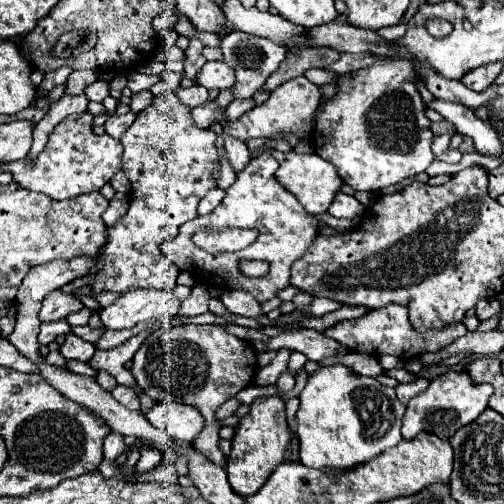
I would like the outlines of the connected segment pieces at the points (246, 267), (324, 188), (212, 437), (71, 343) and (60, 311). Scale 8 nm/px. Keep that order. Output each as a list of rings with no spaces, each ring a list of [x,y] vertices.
[[[238,261],[238,269],[242,275],[246,277],[264,277],[268,271],[268,263],[266,261]]]
[[[294,151],[290,153],[272,153],[274,159],[280,163],[278,171],[276,171],[276,179],[290,191],[296,195],[296,199],[304,205],[304,209],[310,213],[310,215],[320,215],[320,213],[326,213],[334,195],[340,191],[340,187],[344,185],[342,177],[338,175],[336,167],[320,157],[316,157],[314,153],[312,155],[298,155]]]
[[[184,325],[170,331],[154,331],[136,351],[132,359],[132,375],[152,401],[188,403],[200,411],[206,419],[206,427],[193,441],[193,446],[208,461],[224,467],[226,455],[218,447],[218,431],[222,425],[216,419],[216,409],[240,389],[254,383],[258,373],[256,361],[254,347],[226,333],[220,325]]]
[[[74,333],[66,335],[64,345],[60,347],[60,353],[64,359],[74,359],[74,361],[90,361],[94,355],[94,345],[76,337]]]
[[[52,291],[46,295],[40,309],[40,323],[52,323],[66,319],[70,313],[84,309],[82,301],[74,295],[64,295],[62,291]]]

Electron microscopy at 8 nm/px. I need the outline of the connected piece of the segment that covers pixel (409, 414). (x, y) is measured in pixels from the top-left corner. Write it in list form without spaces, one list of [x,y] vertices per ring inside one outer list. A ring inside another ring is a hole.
[[[448,369],[446,373],[440,373],[434,377],[424,393],[418,393],[410,399],[406,405],[404,425],[402,425],[402,437],[414,439],[420,431],[428,431],[440,439],[450,439],[460,427],[472,423],[486,407],[488,399],[492,395],[492,385],[488,383],[472,383],[468,379],[468,373],[458,373],[454,369]]]

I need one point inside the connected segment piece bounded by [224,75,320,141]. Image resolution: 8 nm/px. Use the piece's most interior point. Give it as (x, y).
(288, 111)

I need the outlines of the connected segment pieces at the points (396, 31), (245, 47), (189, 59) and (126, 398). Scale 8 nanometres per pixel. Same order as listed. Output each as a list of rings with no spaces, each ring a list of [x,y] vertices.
[[[400,23],[400,25],[396,25],[396,27],[384,27],[384,31],[378,31],[380,33],[380,37],[384,37],[384,39],[400,39],[404,33],[406,33],[406,29],[408,29],[408,23]]]
[[[230,33],[228,37],[222,39],[220,49],[224,53],[224,63],[228,63],[236,71],[236,85],[232,87],[236,99],[252,97],[266,83],[266,79],[280,67],[280,63],[284,61],[284,55],[288,53],[286,47],[280,47],[268,39],[260,39],[244,33]]]
[[[190,39],[190,45],[186,49],[186,61],[184,61],[184,69],[186,69],[186,77],[188,79],[196,79],[196,73],[202,69],[202,65],[206,63],[206,57],[202,55],[204,43],[200,39]]]
[[[116,385],[116,389],[112,391],[112,397],[122,403],[124,407],[132,409],[132,411],[138,411],[140,409],[140,399],[138,399],[138,393],[132,389],[132,387],[126,387],[126,385]]]

